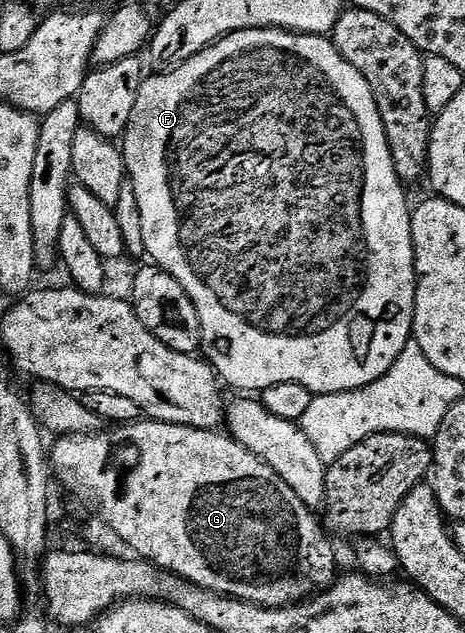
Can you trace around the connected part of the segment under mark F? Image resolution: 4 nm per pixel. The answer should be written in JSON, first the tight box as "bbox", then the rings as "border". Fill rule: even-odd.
{"bbox":[121,28,415,396],"border":[[[257,28],[257,29],[256,29],[256,30],[242,30],[242,31],[241,31],[241,32],[233,32],[233,33],[232,33],[232,34],[226,34],[226,35],[225,35],[225,37],[224,37],[224,38],[222,38],[222,40],[220,40],[220,42],[214,42],[214,44],[212,44],[212,45],[211,45],[211,46],[210,46],[210,47],[209,47],[209,48],[205,48],[205,49],[204,49],[204,50],[202,50],[202,51],[201,51],[201,52],[197,52],[197,53],[196,53],[196,54],[195,54],[195,55],[193,55],[193,56],[192,56],[192,58],[190,58],[190,59],[189,59],[189,60],[185,60],[185,61],[184,61],[184,62],[183,62],[183,63],[182,63],[182,64],[180,64],[180,66],[176,66],[176,67],[174,67],[174,69],[172,69],[172,70],[171,70],[171,71],[170,71],[170,72],[155,72],[155,75],[153,75],[153,76],[152,76],[152,78],[151,78],[151,75],[150,75],[150,76],[147,76],[147,77],[144,77],[144,79],[143,79],[143,83],[142,83],[142,84],[141,84],[141,92],[137,92],[137,104],[133,104],[133,120],[129,120],[129,128],[128,128],[128,129],[127,129],[127,132],[126,132],[126,134],[124,134],[124,135],[123,135],[123,137],[122,137],[122,139],[121,139],[121,149],[122,149],[122,152],[123,152],[123,159],[124,159],[124,160],[125,160],[125,164],[126,164],[126,165],[127,165],[127,173],[128,173],[128,175],[129,175],[129,185],[131,185],[131,187],[133,187],[133,189],[135,189],[135,191],[136,191],[136,192],[137,192],[137,204],[138,204],[138,205],[139,205],[139,207],[140,207],[140,208],[141,208],[141,224],[142,224],[142,226],[143,226],[143,229],[144,229],[144,231],[145,231],[145,248],[146,248],[146,249],[147,249],[147,252],[146,252],[146,257],[147,257],[147,258],[148,258],[148,259],[150,259],[150,261],[151,261],[151,262],[152,262],[152,263],[154,263],[154,265],[156,265],[156,266],[159,266],[159,267],[161,267],[161,269],[162,269],[162,270],[164,270],[164,271],[165,271],[165,272],[169,272],[169,276],[173,276],[173,277],[174,277],[174,278],[175,278],[175,279],[176,279],[176,280],[177,280],[177,284],[181,284],[181,288],[185,288],[185,292],[189,292],[189,300],[193,300],[193,304],[194,304],[194,305],[195,305],[195,307],[196,307],[196,308],[197,308],[197,316],[201,316],[201,336],[202,336],[202,337],[203,337],[203,345],[202,345],[202,347],[201,347],[201,354],[202,354],[202,357],[203,357],[203,358],[204,358],[204,359],[206,359],[206,361],[207,361],[207,362],[208,362],[208,363],[209,363],[209,365],[210,365],[210,367],[211,367],[211,369],[212,369],[212,370],[214,370],[214,371],[215,371],[215,373],[216,373],[216,374],[218,374],[218,375],[219,375],[219,377],[220,377],[220,379],[222,379],[222,381],[223,381],[223,382],[224,382],[224,383],[226,383],[226,385],[227,385],[227,382],[228,382],[228,384],[229,384],[229,385],[231,385],[231,386],[236,386],[236,388],[237,388],[237,389],[239,389],[239,392],[262,392],[262,391],[263,391],[263,390],[264,390],[264,389],[265,389],[265,388],[269,388],[269,387],[270,387],[270,386],[272,386],[272,385],[273,385],[273,384],[285,384],[285,383],[286,383],[286,382],[296,382],[296,383],[297,383],[297,384],[301,384],[301,385],[302,385],[302,386],[304,386],[304,387],[305,387],[305,388],[309,388],[309,392],[310,392],[310,393],[311,393],[311,394],[312,394],[312,396],[314,396],[314,395],[316,395],[316,394],[336,394],[336,393],[337,393],[337,392],[349,392],[349,391],[350,391],[350,390],[360,390],[360,389],[361,389],[361,388],[365,388],[365,387],[366,387],[366,386],[368,386],[368,385],[369,385],[369,384],[373,384],[373,380],[377,380],[377,379],[378,379],[378,378],[380,378],[380,377],[381,377],[381,376],[385,376],[385,372],[389,372],[389,368],[393,368],[393,364],[394,364],[394,363],[395,363],[395,361],[396,361],[396,360],[397,360],[397,356],[401,356],[401,352],[402,352],[402,351],[403,351],[403,349],[404,349],[404,348],[405,348],[405,344],[406,344],[406,343],[407,343],[407,342],[410,342],[410,341],[412,341],[412,338],[413,338],[413,335],[412,335],[412,332],[411,332],[411,325],[412,325],[412,324],[413,324],[413,316],[414,316],[414,315],[415,315],[415,249],[414,249],[414,248],[413,248],[413,236],[412,236],[412,235],[411,235],[411,216],[412,216],[412,213],[413,213],[413,210],[412,210],[412,207],[411,207],[411,206],[410,206],[410,205],[409,205],[409,206],[408,206],[408,207],[407,207],[407,194],[406,194],[406,192],[405,192],[405,191],[403,191],[403,190],[406,190],[406,189],[405,189],[405,184],[404,184],[404,182],[402,182],[402,180],[400,180],[400,179],[399,179],[399,177],[398,177],[398,176],[397,176],[397,168],[396,168],[396,167],[395,167],[395,165],[394,165],[394,164],[393,164],[393,156],[392,156],[392,155],[391,155],[391,149],[390,149],[390,148],[389,148],[389,140],[388,140],[388,139],[387,139],[387,137],[386,137],[386,136],[385,136],[385,124],[384,124],[384,123],[383,123],[383,121],[382,121],[382,120],[381,120],[381,112],[380,112],[380,111],[379,111],[379,109],[378,109],[378,108],[377,108],[377,100],[373,100],[373,92],[372,92],[372,91],[371,91],[371,89],[370,89],[370,88],[369,88],[369,84],[368,84],[368,83],[367,83],[367,81],[366,81],[366,80],[365,80],[365,76],[361,76],[361,72],[357,72],[357,68],[353,68],[353,64],[349,64],[349,63],[348,63],[348,62],[346,62],[346,61],[345,61],[345,59],[344,59],[344,58],[343,58],[343,57],[342,57],[342,56],[341,56],[341,52],[337,52],[337,48],[336,48],[336,47],[335,47],[335,44],[334,44],[334,41],[332,41],[332,39],[331,39],[331,38],[330,38],[330,37],[327,37],[327,36],[324,36],[324,35],[321,35],[321,34],[296,34],[296,33],[294,33],[294,32],[292,32],[292,31],[289,31],[289,30],[273,30],[273,29],[271,29],[271,28]]]}

